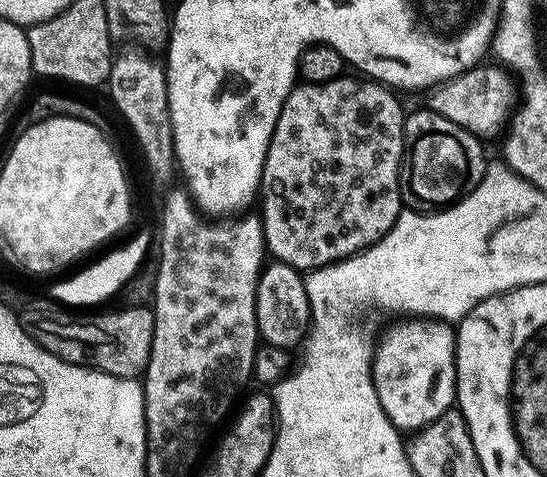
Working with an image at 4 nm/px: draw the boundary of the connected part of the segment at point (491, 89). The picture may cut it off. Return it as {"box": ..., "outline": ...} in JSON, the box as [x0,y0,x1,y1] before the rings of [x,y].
{"box":[430,65,517,141],"outline":[[[476,65],[465,74],[432,90],[430,110],[461,125],[470,135],[479,136],[480,140],[488,141],[487,139],[493,138],[503,126],[503,130],[508,126],[517,103],[517,87],[516,84],[515,87],[511,84],[512,72],[502,66],[494,66],[483,68],[483,65]]]}

